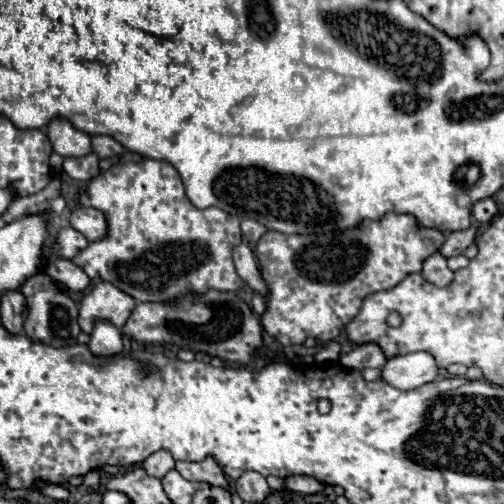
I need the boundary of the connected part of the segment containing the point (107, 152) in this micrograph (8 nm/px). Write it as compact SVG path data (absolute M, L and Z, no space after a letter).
M96 134L96 136L90 136L90 142L92 142L92 150L102 158L108 158L108 156L114 156L114 154L122 152L122 144L118 144L112 136Z

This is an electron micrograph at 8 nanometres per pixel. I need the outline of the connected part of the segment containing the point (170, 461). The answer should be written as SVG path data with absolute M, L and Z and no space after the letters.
M158 450L158 452L154 452L152 456L148 456L142 462L142 468L146 470L148 476L164 478L166 472L170 472L174 468L174 458L172 458L172 454L168 450Z

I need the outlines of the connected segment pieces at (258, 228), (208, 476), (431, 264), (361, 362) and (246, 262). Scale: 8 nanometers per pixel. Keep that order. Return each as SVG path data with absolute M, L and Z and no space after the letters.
M250 218L242 220L242 236L246 242L250 242L250 244L258 242L264 232L266 232L266 228L262 224L258 224L256 220L250 220Z
M208 456L206 460L202 462L176 462L176 470L186 478L186 480L192 480L192 482L208 482L212 486L218 486L218 488L230 488L228 486L228 480L222 472L222 468L216 464L216 460L212 456Z
M438 252L432 254L432 256L424 262L422 276L424 276L430 284L434 284L434 286L438 286L438 288L444 288L444 286L448 286L448 284L454 280L454 272L448 268L446 258L444 258L442 254L438 254Z
M360 344L360 346L354 346L348 354L342 354L340 364L350 370L382 368L386 364L386 356L378 348L378 344Z
M240 244L240 246L234 248L234 264L236 264L238 276L256 294L260 294L264 298L264 302L266 302L266 282L262 280L262 274L258 270L258 264L256 264L256 258L254 258L254 252L246 244Z

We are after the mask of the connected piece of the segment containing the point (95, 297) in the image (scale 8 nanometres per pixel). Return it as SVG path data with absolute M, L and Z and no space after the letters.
M98 282L80 302L78 324L86 334L94 328L94 320L110 320L116 328L122 328L134 306L136 302L128 294L108 282Z

